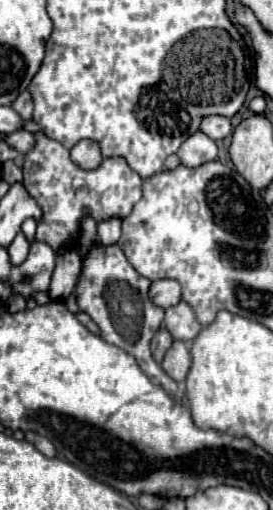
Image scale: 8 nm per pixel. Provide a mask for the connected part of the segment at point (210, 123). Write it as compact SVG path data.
M207 115L201 123L201 131L211 137L213 141L219 141L219 139L225 139L233 129L231 129L231 121L227 117L221 117L221 115Z

